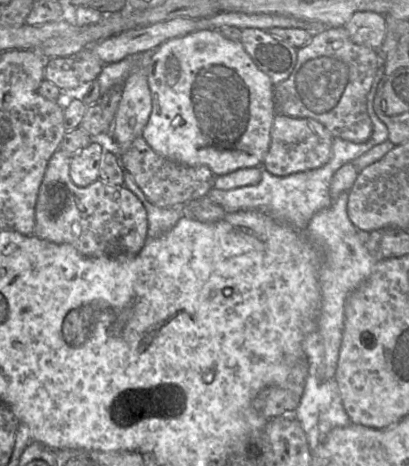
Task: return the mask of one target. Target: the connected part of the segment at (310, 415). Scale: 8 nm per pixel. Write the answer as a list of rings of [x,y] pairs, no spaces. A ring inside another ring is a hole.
[[[309,375],[297,410],[286,411],[278,418],[297,419],[313,450],[319,439],[318,418],[338,394],[340,393],[334,378],[326,380]]]

